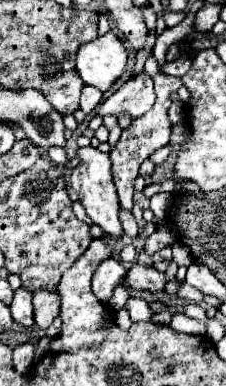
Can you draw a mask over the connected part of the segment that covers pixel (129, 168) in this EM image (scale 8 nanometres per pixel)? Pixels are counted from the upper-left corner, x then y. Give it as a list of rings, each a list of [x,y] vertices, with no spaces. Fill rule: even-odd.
[[[153,57],[147,59],[145,63],[145,73],[153,79],[155,87],[157,87],[157,101],[153,105],[153,109],[149,113],[145,113],[143,117],[137,117],[127,129],[123,129],[123,135],[119,139],[119,143],[111,149],[111,163],[113,163],[113,183],[117,187],[117,193],[119,193],[119,201],[121,201],[121,207],[125,211],[131,211],[133,209],[133,181],[139,173],[139,165],[157,149],[165,147],[169,143],[169,135],[171,135],[171,121],[167,117],[167,109],[171,105],[171,93],[177,91],[183,83],[181,83],[181,77],[171,77],[171,75],[165,75],[161,73],[157,61]]]

